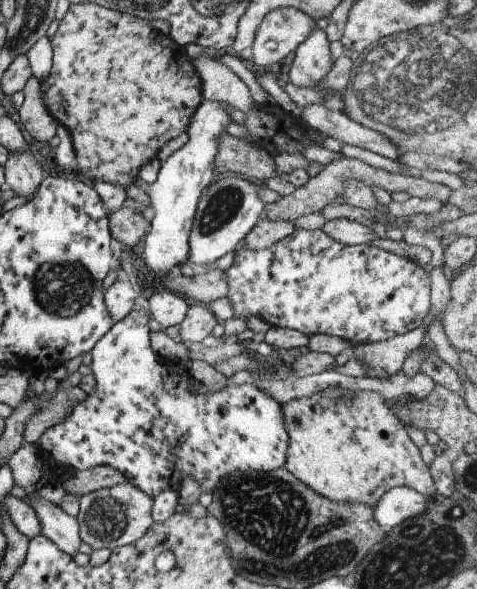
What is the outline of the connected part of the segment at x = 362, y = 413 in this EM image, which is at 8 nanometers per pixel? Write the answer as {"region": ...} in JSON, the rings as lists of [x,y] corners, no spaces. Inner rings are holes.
{"region":[[[327,388],[323,389],[323,391],[317,391],[317,393],[311,395],[311,397],[299,397],[299,399],[291,399],[291,401],[287,401],[287,403],[281,404],[281,417],[283,417],[283,425],[285,425],[285,431],[287,431],[287,437],[289,437],[289,441],[287,441],[287,457],[285,457],[284,468],[289,471],[297,481],[301,481],[301,483],[309,487],[309,489],[312,489],[319,495],[322,495],[331,501],[341,503],[362,503],[369,507],[375,507],[377,501],[381,499],[381,495],[394,487],[408,487],[428,498],[432,497],[433,494],[436,494],[429,469],[425,466],[423,459],[419,456],[418,448],[411,442],[409,436],[407,436],[405,426],[401,425],[399,419],[389,411],[389,407],[387,407],[386,404],[387,401],[383,399],[381,394],[373,393],[373,391],[359,391],[357,389],[355,395],[349,395],[349,392],[350,391],[346,391],[343,393],[343,391],[339,391],[339,388]]]}

